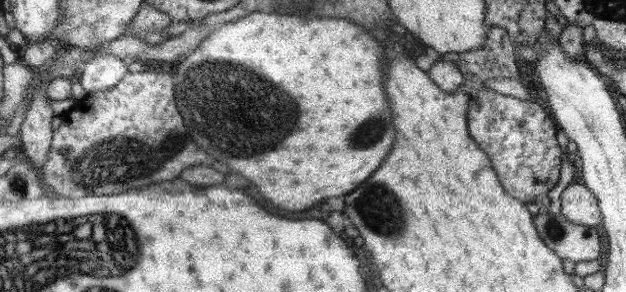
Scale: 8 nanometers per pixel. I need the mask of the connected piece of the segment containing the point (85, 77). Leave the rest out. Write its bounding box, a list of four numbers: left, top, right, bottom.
[76,53,128,94]

